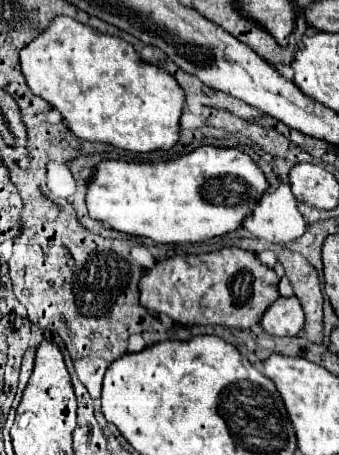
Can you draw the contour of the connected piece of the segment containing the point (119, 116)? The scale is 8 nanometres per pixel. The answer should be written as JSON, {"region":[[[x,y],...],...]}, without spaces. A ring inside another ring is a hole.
{"region":[[[60,16],[52,20],[44,34],[20,50],[20,62],[30,90],[50,102],[78,138],[104,142],[130,152],[172,150],[178,144],[184,90],[166,70],[140,60],[130,42],[102,34],[68,16]]]}

